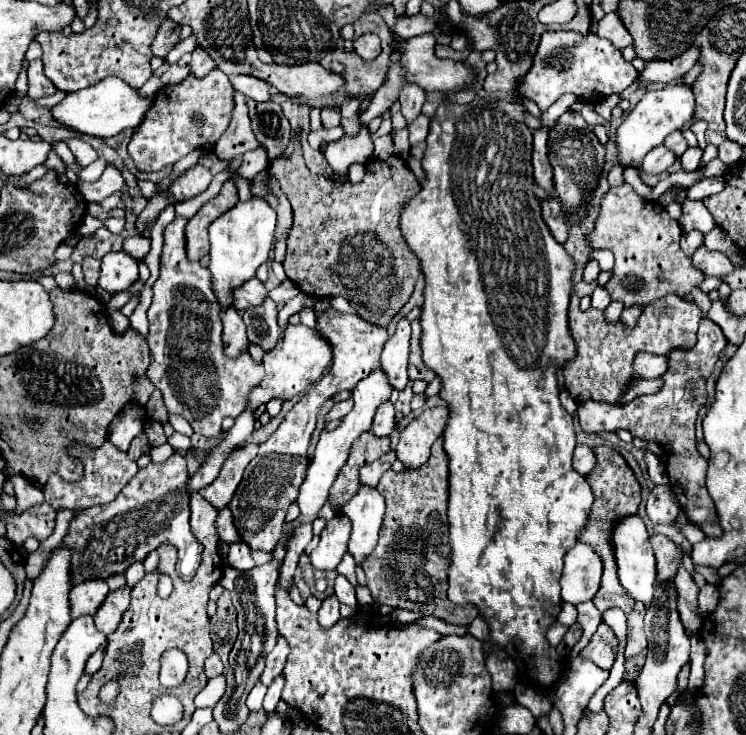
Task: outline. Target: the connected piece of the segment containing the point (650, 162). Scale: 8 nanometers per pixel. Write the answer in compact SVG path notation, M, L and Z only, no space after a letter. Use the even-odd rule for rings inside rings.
M659 145L657 149L651 149L645 159L643 159L643 171L645 173L665 173L673 163L677 161L677 155L673 151L669 151L665 145Z

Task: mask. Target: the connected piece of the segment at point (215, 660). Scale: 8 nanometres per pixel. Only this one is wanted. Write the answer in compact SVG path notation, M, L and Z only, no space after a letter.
M213 653L213 655L209 655L207 659L205 659L205 675L207 677L217 677L217 675L221 675L223 673L223 663L221 663L221 659Z

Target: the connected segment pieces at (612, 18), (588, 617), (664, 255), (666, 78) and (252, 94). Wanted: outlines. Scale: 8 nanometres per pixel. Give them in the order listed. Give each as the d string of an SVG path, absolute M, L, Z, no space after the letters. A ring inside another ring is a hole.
M607 13L607 15L599 21L597 35L609 39L617 49L625 49L625 47L633 45L633 39L631 39L629 31L623 27L621 19L617 19L615 13Z
M591 601L581 603L581 605L577 605L576 608L578 610L577 621L579 621L581 627L583 627L583 635L581 635L581 639L577 641L577 645L571 649L571 657L579 655L579 653L587 647L591 635L597 631L597 627L599 627L599 623L601 623L601 613L593 607Z
M627 183L621 187L611 187L603 197L595 231L589 235L591 247L609 249L615 255L613 277L605 285L611 299L625 303L625 307L635 303L649 305L669 293L687 295L691 287L699 287L705 275L697 271L691 259L679 249L679 237L681 227L667 215L663 205L643 199ZM659 275L663 275L663 281Z
M693 45L689 47L689 51L669 59L669 61L653 61L653 63L647 63L645 69L639 73L639 81L643 85L649 85L649 83L673 83L677 79L681 79L699 59L699 49Z
M235 75L231 77L231 85L235 91L243 93L245 97L253 101L269 101L271 99L271 87L269 83L261 83L253 79L251 75Z

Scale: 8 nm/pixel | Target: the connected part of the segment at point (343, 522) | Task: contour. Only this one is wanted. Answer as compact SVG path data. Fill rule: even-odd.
M335 515L331 521L327 521L319 545L311 551L311 563L315 569L331 571L341 563L343 555L347 553L349 531L351 527L345 515Z

